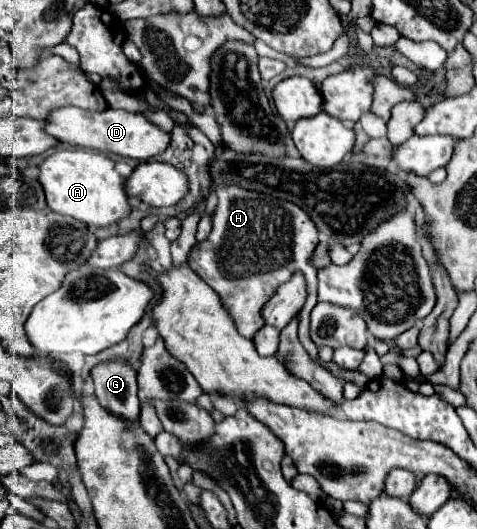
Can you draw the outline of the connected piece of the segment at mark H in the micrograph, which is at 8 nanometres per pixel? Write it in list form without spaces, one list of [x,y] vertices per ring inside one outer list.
[[[234,185],[216,187],[216,197],[218,205],[212,213],[212,233],[206,241],[196,243],[190,249],[188,265],[220,295],[240,335],[252,339],[258,329],[264,327],[264,319],[260,317],[262,305],[274,295],[280,283],[290,281],[292,273],[300,271],[308,281],[308,301],[299,314],[300,343],[318,365],[324,365],[324,369],[328,369],[340,381],[354,383],[362,389],[370,381],[364,373],[320,361],[318,347],[310,339],[310,313],[317,304],[318,287],[316,269],[310,265],[310,255],[318,245],[318,229],[312,219],[290,201],[280,201],[264,193],[234,193]]]

